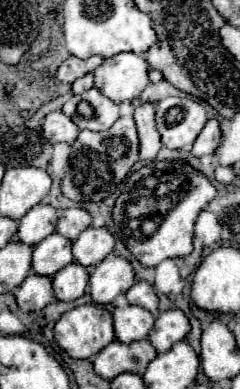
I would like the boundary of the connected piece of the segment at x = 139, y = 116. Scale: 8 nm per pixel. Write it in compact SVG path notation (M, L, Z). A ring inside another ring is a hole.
M144 103L134 111L134 121L140 139L140 161L154 161L160 151L160 135L154 121L154 105Z

